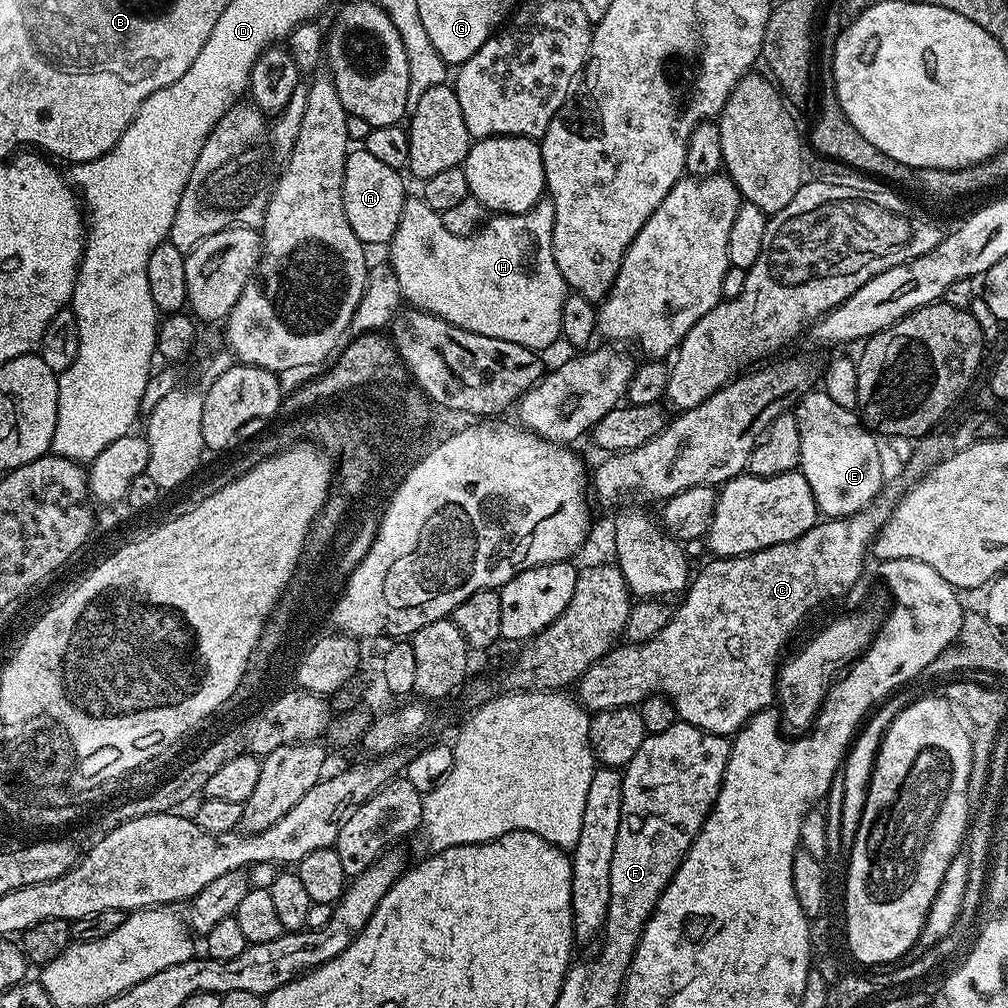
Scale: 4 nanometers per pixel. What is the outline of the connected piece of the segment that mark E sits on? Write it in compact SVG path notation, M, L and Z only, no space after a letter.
M809 390L799 397L794 409L798 430L801 434L801 458L798 471L810 482L810 490L816 499L817 509L825 517L843 518L853 516L863 508L869 507L884 484L884 464L880 461L880 448L872 429L864 426L864 421L853 409L838 406L830 394L822 390Z

